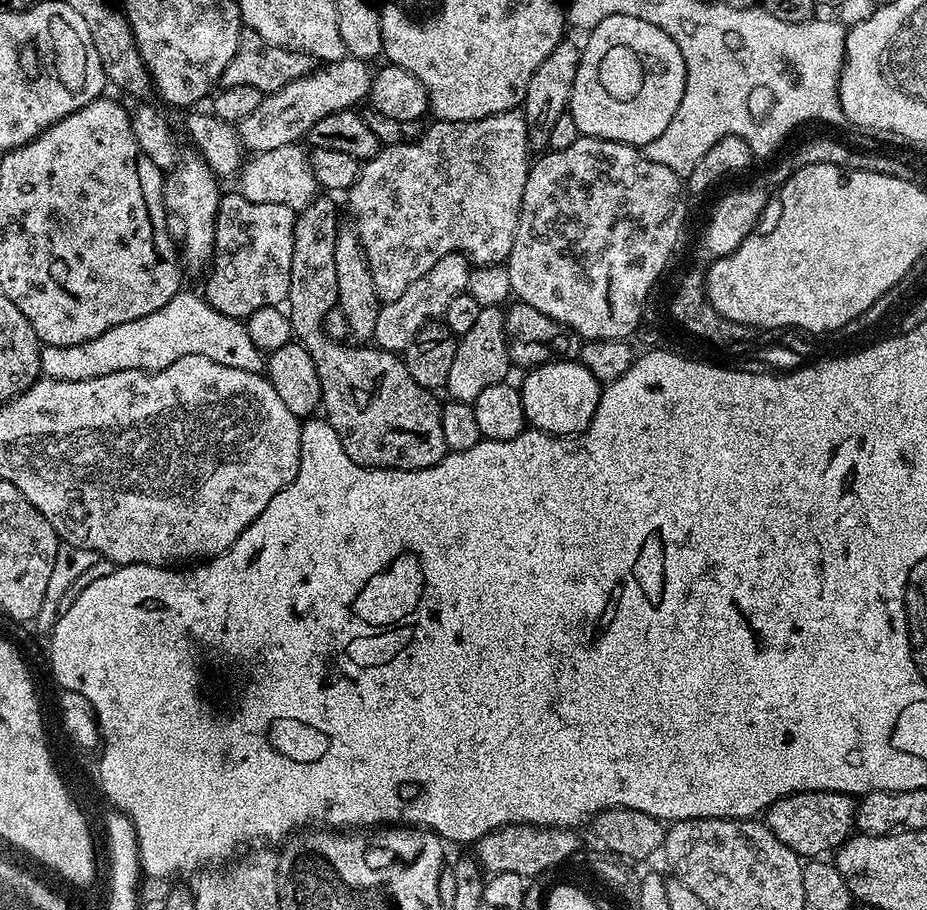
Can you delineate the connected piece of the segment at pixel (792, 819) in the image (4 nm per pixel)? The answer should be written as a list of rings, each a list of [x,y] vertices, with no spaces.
[[[795,792],[776,800],[766,810],[768,828],[801,858],[820,858],[835,853],[856,828],[857,801],[841,792]]]

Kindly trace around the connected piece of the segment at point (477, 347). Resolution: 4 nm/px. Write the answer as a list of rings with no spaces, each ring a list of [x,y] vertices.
[[[481,307],[478,318],[474,318],[474,326],[466,330],[466,334],[459,337],[454,354],[454,362],[450,365],[450,378],[446,385],[447,395],[453,400],[461,400],[471,404],[486,390],[486,386],[503,384],[509,379],[508,368],[508,335],[504,329],[503,307]]]

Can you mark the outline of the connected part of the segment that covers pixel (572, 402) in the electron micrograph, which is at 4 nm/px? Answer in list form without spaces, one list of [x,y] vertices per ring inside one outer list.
[[[557,358],[549,364],[539,364],[536,368],[527,369],[525,376],[528,377],[518,384],[522,410],[525,421],[535,431],[547,432],[549,436],[574,436],[588,427],[598,410],[602,385],[596,381],[594,374],[590,374],[590,370],[586,370],[586,366],[582,366],[572,358]]]

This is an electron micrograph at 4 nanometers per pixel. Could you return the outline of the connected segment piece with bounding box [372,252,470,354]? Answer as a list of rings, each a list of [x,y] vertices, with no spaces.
[[[451,252],[434,266],[414,286],[406,290],[399,298],[381,303],[378,310],[378,322],[374,322],[374,334],[372,340],[375,347],[385,348],[387,352],[403,354],[410,342],[416,340],[416,335],[426,327],[427,324],[439,321],[443,317],[446,306],[454,302],[454,298],[465,295],[468,290],[468,274],[470,271],[470,261],[463,252]]]

